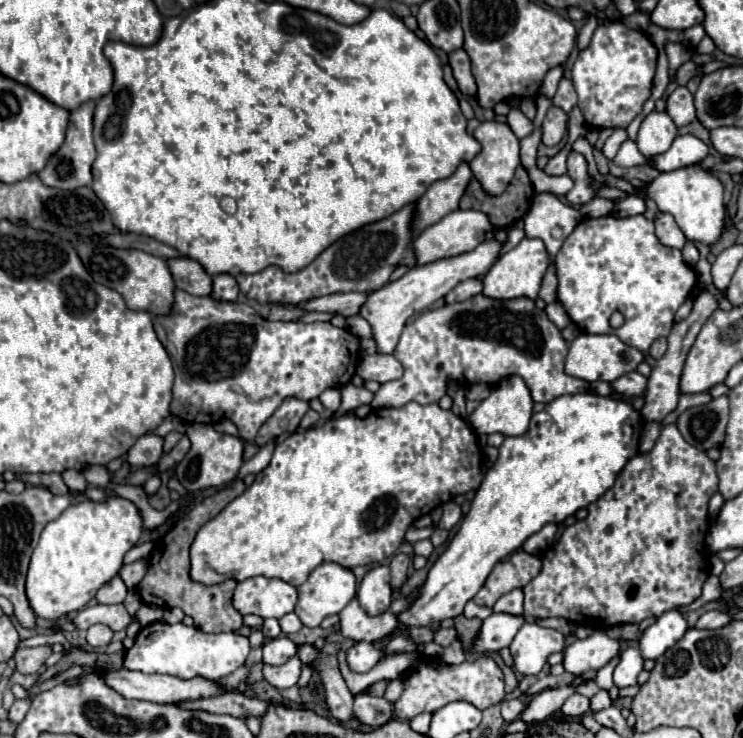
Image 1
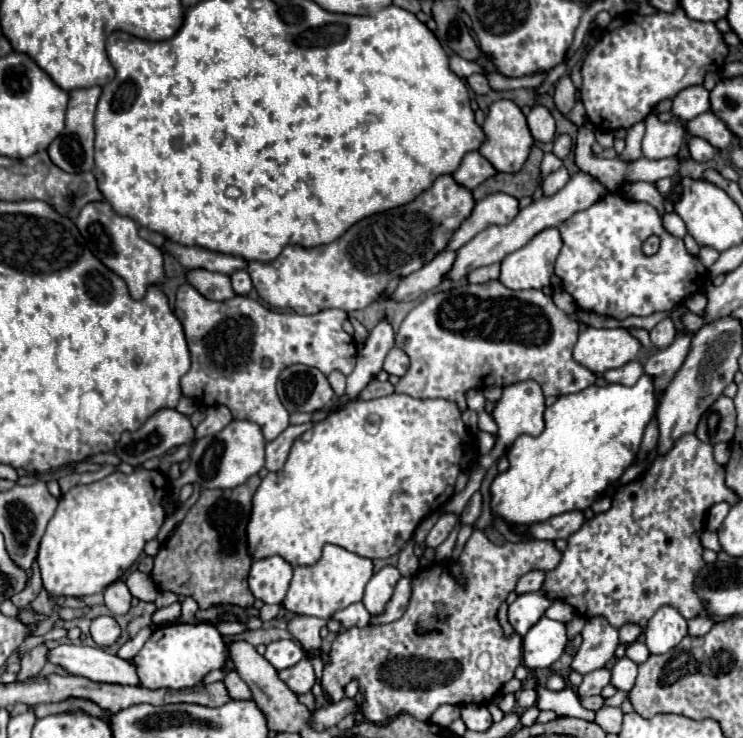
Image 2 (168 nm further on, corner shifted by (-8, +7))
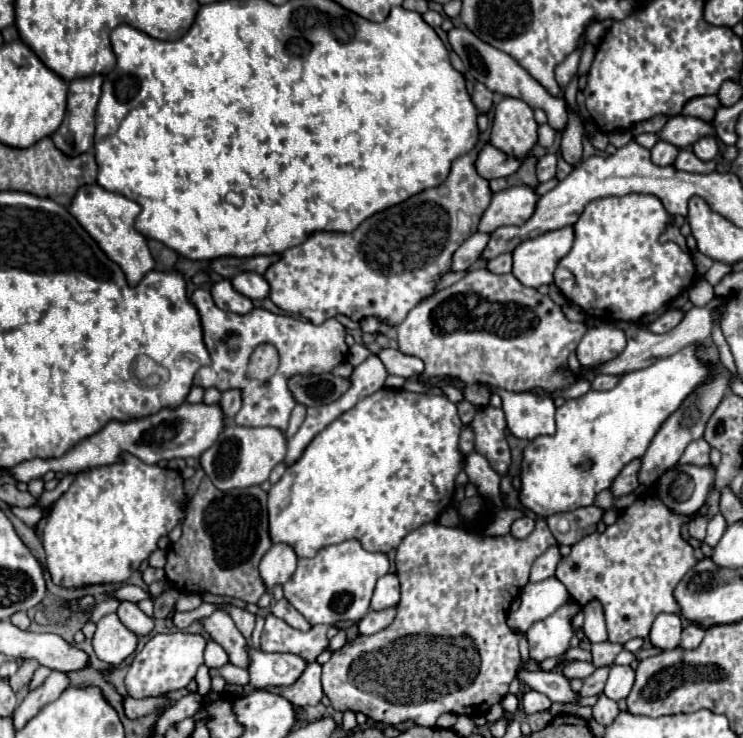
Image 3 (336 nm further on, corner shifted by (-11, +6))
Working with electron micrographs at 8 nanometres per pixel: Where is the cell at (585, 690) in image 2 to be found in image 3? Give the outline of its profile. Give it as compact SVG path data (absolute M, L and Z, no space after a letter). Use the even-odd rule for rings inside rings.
M603 667L603 669L597 669L593 675L589 675L587 679L583 679L583 689L579 691L579 695L581 697L593 697L593 695L603 693L607 673L609 673L609 667Z

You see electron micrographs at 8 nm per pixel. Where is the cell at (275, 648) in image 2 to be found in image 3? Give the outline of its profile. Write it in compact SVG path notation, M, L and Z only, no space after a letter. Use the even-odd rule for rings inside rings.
M247 647L247 653L251 655L251 667L247 669L249 683L243 687L245 691L289 687L301 677L307 665L299 655L293 653L263 653L253 647Z

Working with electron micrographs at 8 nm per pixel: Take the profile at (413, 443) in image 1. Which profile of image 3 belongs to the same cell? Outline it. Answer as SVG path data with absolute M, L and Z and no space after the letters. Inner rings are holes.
M381 389L363 401L359 401L351 411L343 413L337 421L327 425L305 449L301 459L287 467L285 475L281 477L279 483L275 483L269 491L269 533L273 543L289 543L299 557L315 557L319 549L341 543L347 539L359 539L361 545L367 551L381 551L389 553L395 549L401 539L421 527L423 523L435 521L441 513L441 509L447 509L453 503L453 491L455 491L455 477L461 471L461 453L459 453L459 433L463 429L463 423L457 415L455 403L451 403L447 397L437 397L437 395L423 395L423 393L409 393L405 389Z

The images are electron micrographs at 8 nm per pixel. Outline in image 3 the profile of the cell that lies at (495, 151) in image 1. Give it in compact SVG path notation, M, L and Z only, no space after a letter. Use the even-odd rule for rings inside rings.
M503 97L495 107L489 143L507 155L523 157L537 143L533 109L515 97Z

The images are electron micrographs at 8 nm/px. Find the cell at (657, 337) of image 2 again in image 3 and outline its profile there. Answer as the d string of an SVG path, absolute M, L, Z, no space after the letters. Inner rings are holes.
M673 309L673 311L667 311L663 317L659 317L657 321L649 323L647 329L649 329L651 333L667 333L667 331L671 331L673 327L677 327L683 317L685 317L685 311Z

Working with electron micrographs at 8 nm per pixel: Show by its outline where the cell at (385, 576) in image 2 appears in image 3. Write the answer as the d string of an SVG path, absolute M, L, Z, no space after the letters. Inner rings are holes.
M387 573L377 581L371 609L383 611L387 607L397 607L397 603L399 603L399 579L395 573Z

